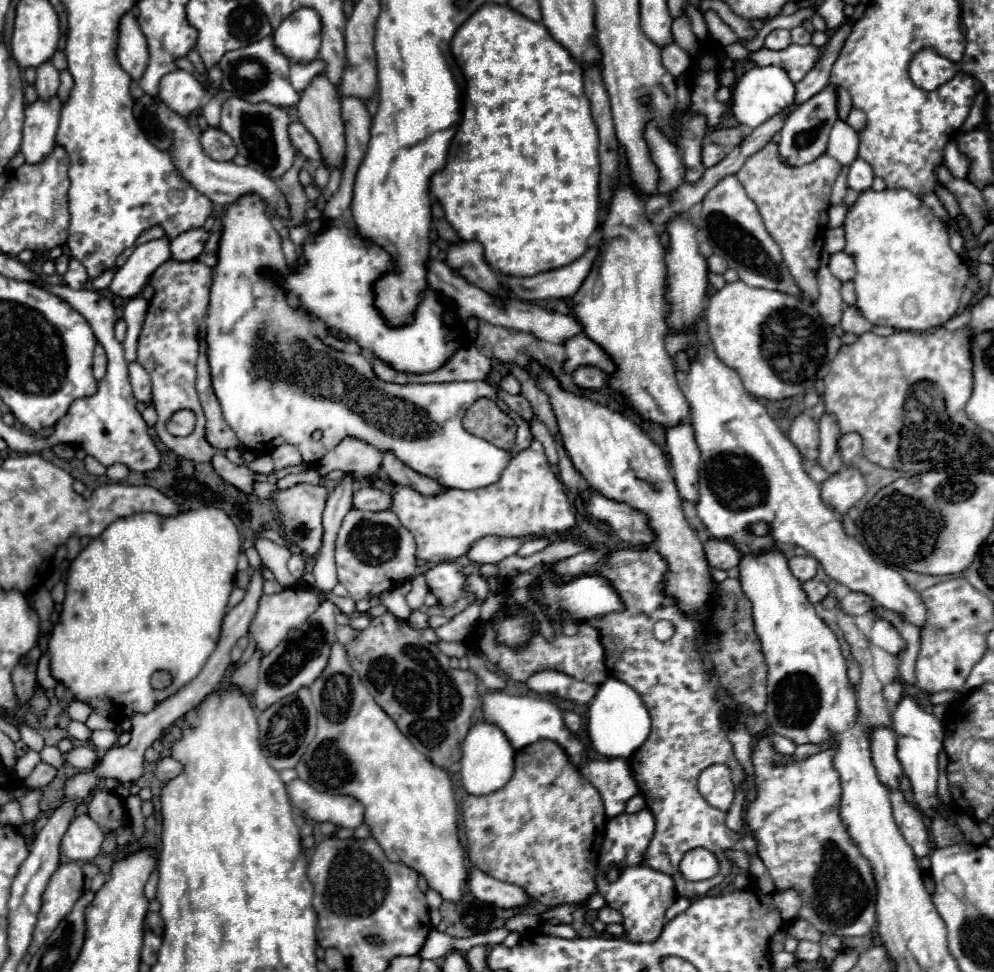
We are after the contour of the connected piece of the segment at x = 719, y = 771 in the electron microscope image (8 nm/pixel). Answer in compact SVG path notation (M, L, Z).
M714 764L700 774L700 794L720 810L730 810L734 800L734 784L730 784L730 770L722 764Z

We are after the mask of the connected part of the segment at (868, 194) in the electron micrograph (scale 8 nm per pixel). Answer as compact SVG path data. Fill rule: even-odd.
M864 190L844 220L846 248L856 262L858 310L874 326L924 332L948 322L968 280L966 262L950 248L946 224L910 190Z

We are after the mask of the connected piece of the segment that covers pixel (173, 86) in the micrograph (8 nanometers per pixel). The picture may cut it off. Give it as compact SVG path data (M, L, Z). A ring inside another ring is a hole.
M188 70L168 72L160 80L160 100L182 118L188 118L190 112L200 108L204 102L204 88L198 78Z

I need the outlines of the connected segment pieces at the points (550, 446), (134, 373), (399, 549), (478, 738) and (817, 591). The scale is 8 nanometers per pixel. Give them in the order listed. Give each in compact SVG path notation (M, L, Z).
M534 416L530 422L532 422L532 426L530 426L532 436L544 444L544 450L546 450L546 456L548 456L550 464L552 464L552 466L556 466L556 464L558 464L558 454L556 454L556 444L554 444L554 438L550 436L548 428L546 428L546 426L544 426L544 424L536 418L536 416Z
M138 362L130 364L130 382L132 382L132 390L134 390L136 400L144 402L146 406L152 406L152 382L150 382L150 374Z
M352 508L338 532L336 540L338 580L348 590L352 600L370 600L382 592L394 590L408 582L416 570L416 542L398 516L390 510L368 512Z
M480 722L470 728L462 744L460 764L462 764L460 776L466 792L474 796L484 796L484 794L496 792L498 788L502 788L502 784L506 784L506 780L510 780L514 772L514 748L510 746L508 738L502 734L500 728L496 728L494 724Z
M808 580L808 582L804 582L802 584L802 588L804 588L804 592L806 592L806 596L808 596L808 600L812 602L812 604L818 604L818 602L822 602L824 598L826 598L826 594L830 592L830 588L824 584L824 582L820 582L820 580Z

